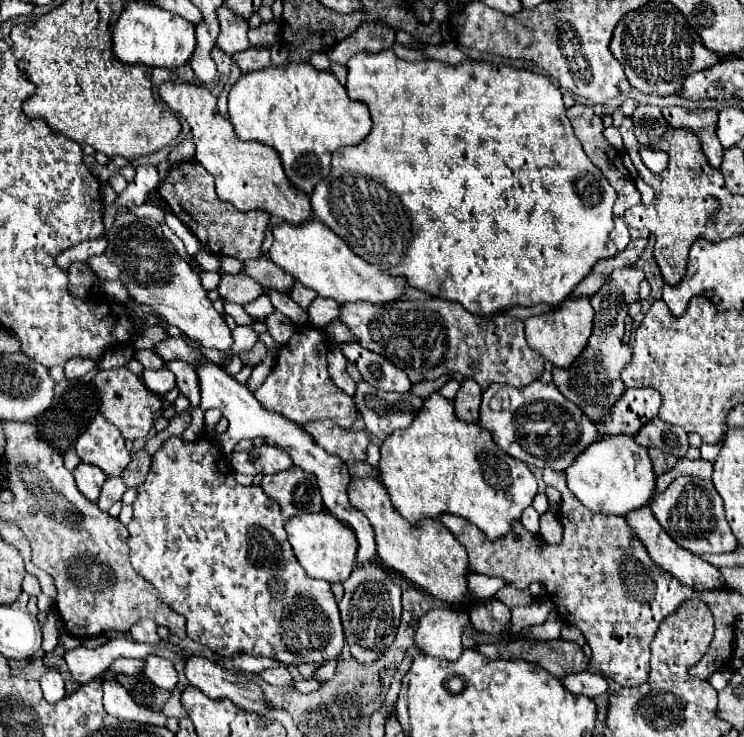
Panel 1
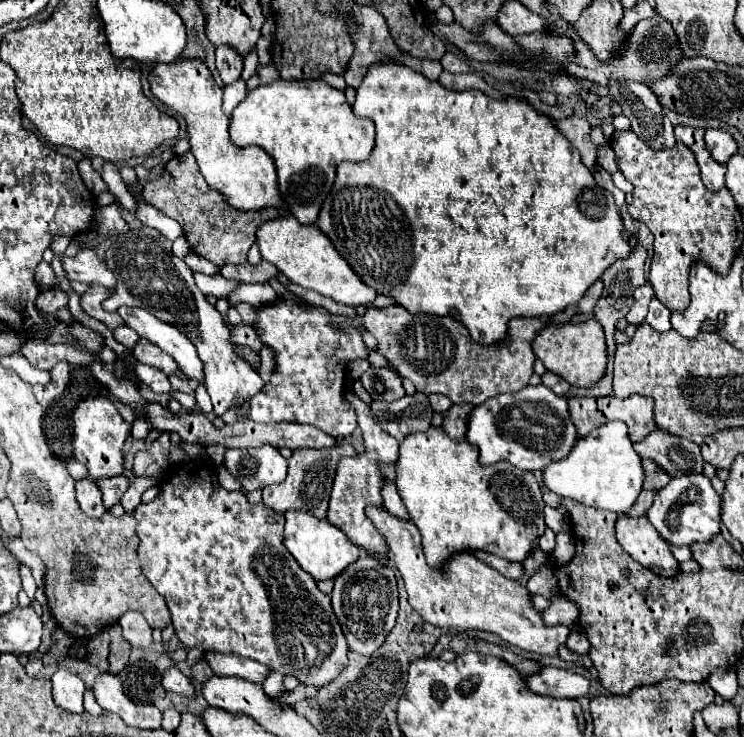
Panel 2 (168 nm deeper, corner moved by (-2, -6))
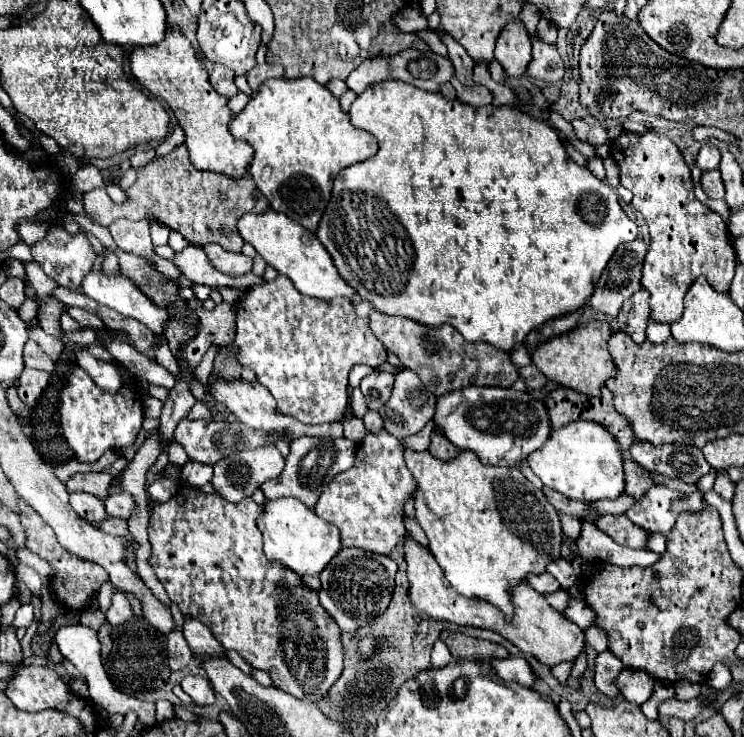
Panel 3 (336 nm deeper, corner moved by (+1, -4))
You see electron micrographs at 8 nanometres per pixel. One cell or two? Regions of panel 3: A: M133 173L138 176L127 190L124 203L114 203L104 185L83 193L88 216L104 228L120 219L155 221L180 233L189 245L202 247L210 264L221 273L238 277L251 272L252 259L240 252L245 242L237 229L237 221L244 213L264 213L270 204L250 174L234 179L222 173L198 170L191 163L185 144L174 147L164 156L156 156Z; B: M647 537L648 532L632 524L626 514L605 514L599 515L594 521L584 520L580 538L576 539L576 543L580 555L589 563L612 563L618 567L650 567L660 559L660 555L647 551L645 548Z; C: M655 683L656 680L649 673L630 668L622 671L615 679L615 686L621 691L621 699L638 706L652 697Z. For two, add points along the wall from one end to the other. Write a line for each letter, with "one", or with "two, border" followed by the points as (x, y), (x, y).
A: two, border (202, 247), (209, 242), (214, 242), (230, 252), (241, 252)
B: two, border (593, 521), (592, 523), (596, 527), (617, 542), (634, 548), (644, 548)
C: one

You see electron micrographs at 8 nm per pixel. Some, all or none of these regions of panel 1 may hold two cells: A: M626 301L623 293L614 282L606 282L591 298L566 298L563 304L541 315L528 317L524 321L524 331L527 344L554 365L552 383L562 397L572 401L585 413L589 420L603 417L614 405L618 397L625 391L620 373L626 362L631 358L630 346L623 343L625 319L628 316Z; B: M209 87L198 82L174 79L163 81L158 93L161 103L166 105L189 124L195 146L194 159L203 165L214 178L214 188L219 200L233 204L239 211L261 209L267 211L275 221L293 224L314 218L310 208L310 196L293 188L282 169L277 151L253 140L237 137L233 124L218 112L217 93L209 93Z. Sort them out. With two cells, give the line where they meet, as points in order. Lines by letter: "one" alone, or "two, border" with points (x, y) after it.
A: two, border (590, 298), (593, 323), (586, 346), (578, 359), (566, 368), (554, 366)
B: one

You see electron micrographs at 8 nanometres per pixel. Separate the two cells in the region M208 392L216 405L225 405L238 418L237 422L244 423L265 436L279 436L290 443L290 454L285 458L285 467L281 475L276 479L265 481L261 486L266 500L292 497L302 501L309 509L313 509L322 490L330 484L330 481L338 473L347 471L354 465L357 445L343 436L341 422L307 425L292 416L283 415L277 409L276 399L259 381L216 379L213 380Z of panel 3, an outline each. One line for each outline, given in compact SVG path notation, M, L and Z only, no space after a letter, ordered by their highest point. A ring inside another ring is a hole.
M216 379L213 380L213 385L208 392L216 405L225 405L238 418L237 422L244 423L244 425L248 425L254 431L261 432L265 436L279 436L279 438L288 441L288 443L291 443L293 439L305 436L329 439L342 438L343 436L341 422L307 425L297 421L292 416L281 414L277 409L276 399L259 381L225 381L224 379Z
M344 436L337 439L322 437L300 437L289 444L290 454L285 458L285 467L280 476L262 484L261 489L266 500L292 497L302 501L309 509L314 508L322 490L330 484L338 473L350 469L354 465L357 445Z

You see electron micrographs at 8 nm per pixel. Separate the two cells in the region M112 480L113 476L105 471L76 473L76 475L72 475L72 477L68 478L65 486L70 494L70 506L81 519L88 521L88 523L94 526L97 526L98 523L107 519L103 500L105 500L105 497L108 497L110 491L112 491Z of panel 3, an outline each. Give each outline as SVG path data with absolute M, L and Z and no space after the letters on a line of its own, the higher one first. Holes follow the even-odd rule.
M105 471L76 473L68 478L65 486L69 494L82 491L105 500L105 497L108 497L112 491L112 480L113 476Z
M82 491L72 492L69 498L70 506L76 514L88 523L97 526L98 523L107 519L107 513L103 499Z

